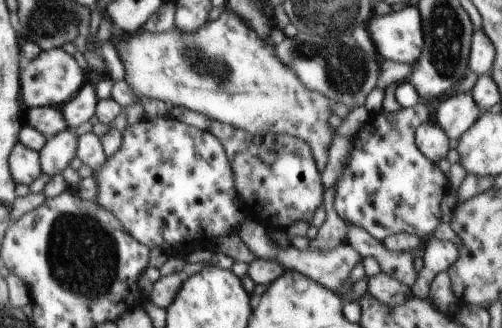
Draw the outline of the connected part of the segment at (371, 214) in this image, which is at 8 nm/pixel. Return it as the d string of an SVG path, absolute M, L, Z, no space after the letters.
M424 101L413 107L402 107L395 113L382 110L372 115L372 120L366 122L357 136L352 140L353 151L347 167L342 176L337 180L334 208L338 216L346 222L361 226L374 238L383 241L387 236L398 233L416 235L418 238L427 239L441 222L440 202L450 189L450 182L440 171L440 167L429 158L426 158L415 141L416 129L422 123L428 123L430 112Z

